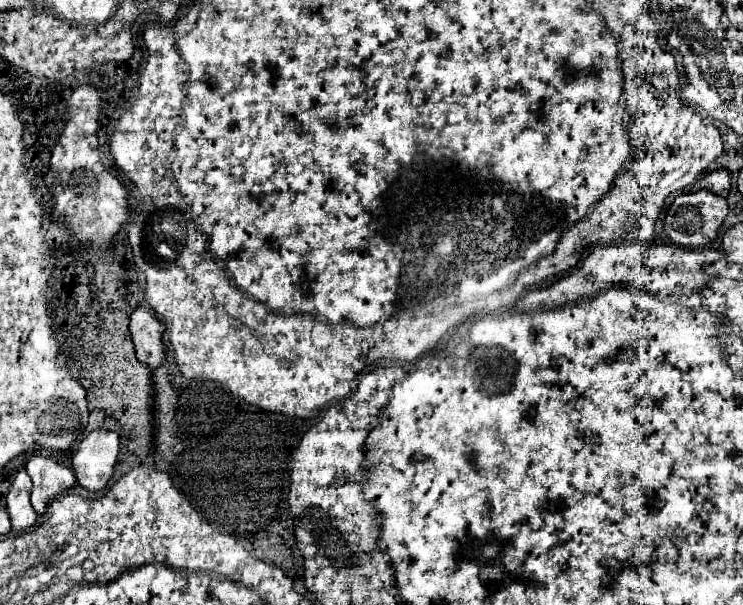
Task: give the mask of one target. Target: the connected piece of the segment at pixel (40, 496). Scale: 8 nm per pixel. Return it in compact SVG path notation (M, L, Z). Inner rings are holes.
M33 455L27 461L27 473L33 481L31 505L37 513L45 513L47 505L59 497L63 491L75 485L75 475L71 469L59 465L43 455Z

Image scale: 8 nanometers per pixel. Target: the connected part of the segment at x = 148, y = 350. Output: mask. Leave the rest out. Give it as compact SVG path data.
M137 307L131 313L129 331L135 343L135 355L141 363L149 365L151 369L157 369L165 359L165 345L161 341L163 337L163 323L159 323L147 309Z

